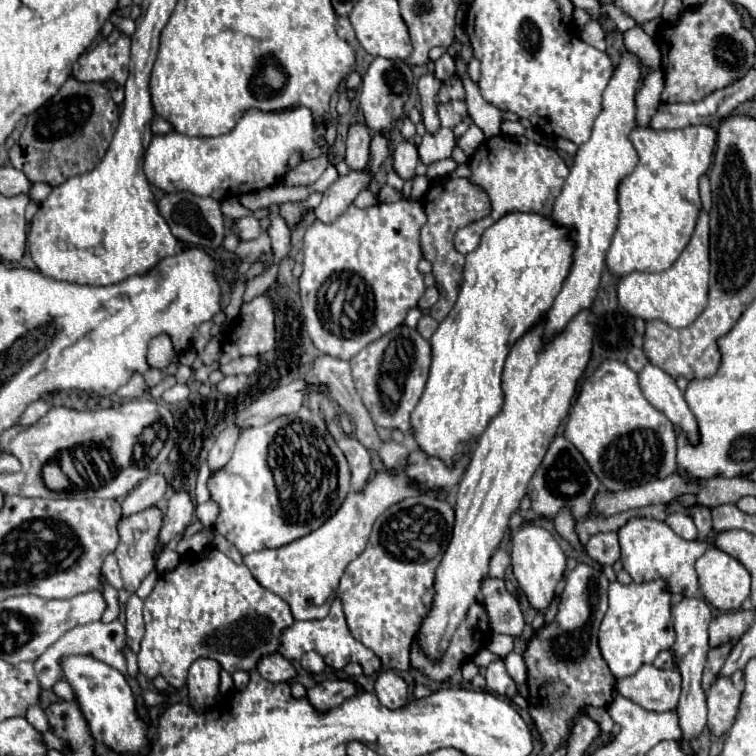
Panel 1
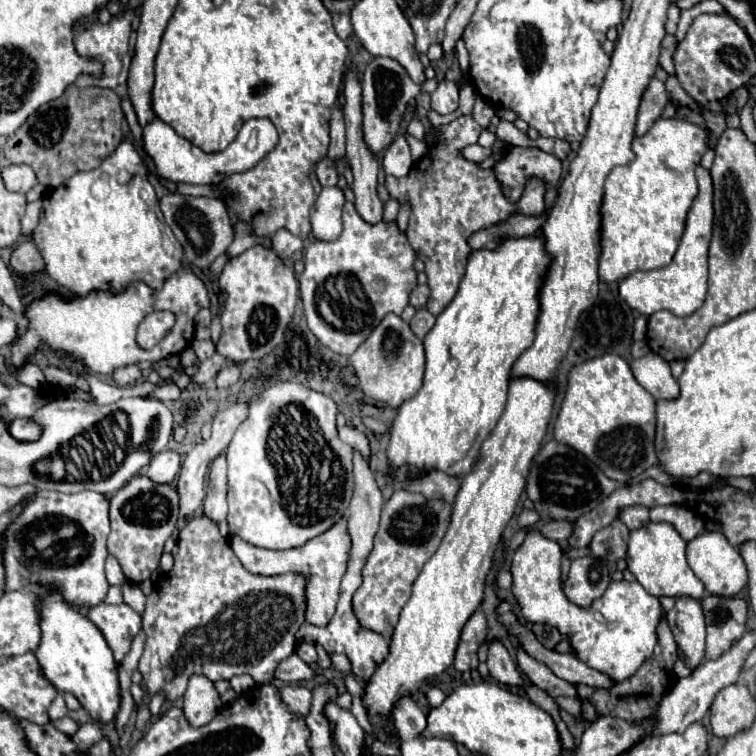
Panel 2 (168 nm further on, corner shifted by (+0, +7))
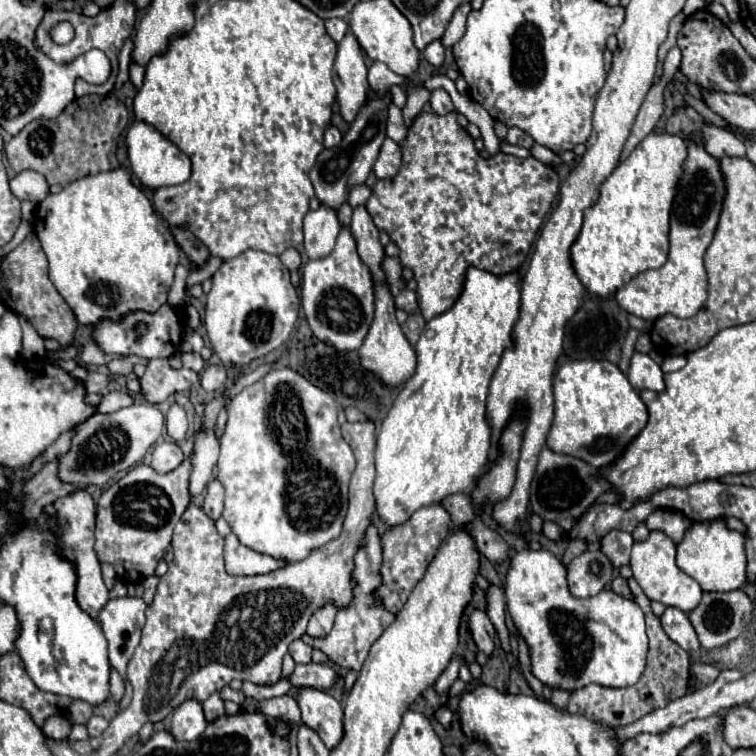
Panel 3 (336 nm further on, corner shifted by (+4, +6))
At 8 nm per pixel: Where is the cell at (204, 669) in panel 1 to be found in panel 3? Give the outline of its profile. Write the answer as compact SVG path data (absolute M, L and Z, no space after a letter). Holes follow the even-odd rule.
M186 699L180 707L174 709L170 733L180 741L194 741L204 733L208 721L204 717L202 703L196 699Z

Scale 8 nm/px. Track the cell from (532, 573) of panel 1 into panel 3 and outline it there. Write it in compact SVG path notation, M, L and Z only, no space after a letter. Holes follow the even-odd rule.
M524 549L510 559L504 593L514 625L530 647L532 673L544 685L550 685L552 689L560 687L560 689L576 691L590 683L598 683L604 687L628 687L640 679L646 665L648 637L646 637L644 613L634 599L618 595L612 589L604 589L588 599L572 597L566 585L564 565L546 549L538 549L538 551Z

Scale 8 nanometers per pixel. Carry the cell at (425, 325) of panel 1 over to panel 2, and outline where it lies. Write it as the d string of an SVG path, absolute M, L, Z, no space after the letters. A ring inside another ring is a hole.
M420 308L420 310L416 310L414 318L410 320L410 328L418 338L424 338L428 334L428 330L434 326L434 322L436 322L436 318L426 308Z

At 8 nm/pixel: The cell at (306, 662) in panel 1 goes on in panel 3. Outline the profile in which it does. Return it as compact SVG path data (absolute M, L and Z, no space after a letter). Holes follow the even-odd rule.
M302 639L290 643L290 655L296 663L310 663L312 661L312 647L308 647Z

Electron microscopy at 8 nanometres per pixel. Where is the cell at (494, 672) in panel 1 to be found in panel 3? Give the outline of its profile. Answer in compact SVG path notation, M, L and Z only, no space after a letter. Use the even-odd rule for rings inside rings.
M474 611L470 615L470 633L472 633L478 649L490 657L494 653L496 631L494 631L494 625L492 625L492 621L488 621L488 615L484 611Z

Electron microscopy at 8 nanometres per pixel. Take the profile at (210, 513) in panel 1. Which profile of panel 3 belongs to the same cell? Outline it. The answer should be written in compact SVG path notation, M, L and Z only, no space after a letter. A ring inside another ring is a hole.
M212 479L212 481L208 483L208 491L206 491L202 509L204 509L204 513L206 513L208 517L212 517L214 521L222 515L222 509L224 509L224 487L220 485L218 479Z

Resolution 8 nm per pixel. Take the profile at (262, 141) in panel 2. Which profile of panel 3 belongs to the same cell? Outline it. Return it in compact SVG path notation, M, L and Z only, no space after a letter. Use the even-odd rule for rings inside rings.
M134 121L132 127L128 129L126 135L126 145L128 145L128 159L132 173L150 189L166 187L166 185L180 185L188 181L192 173L192 161L190 157L180 151L172 141L168 141L156 127L144 123L144 121Z

